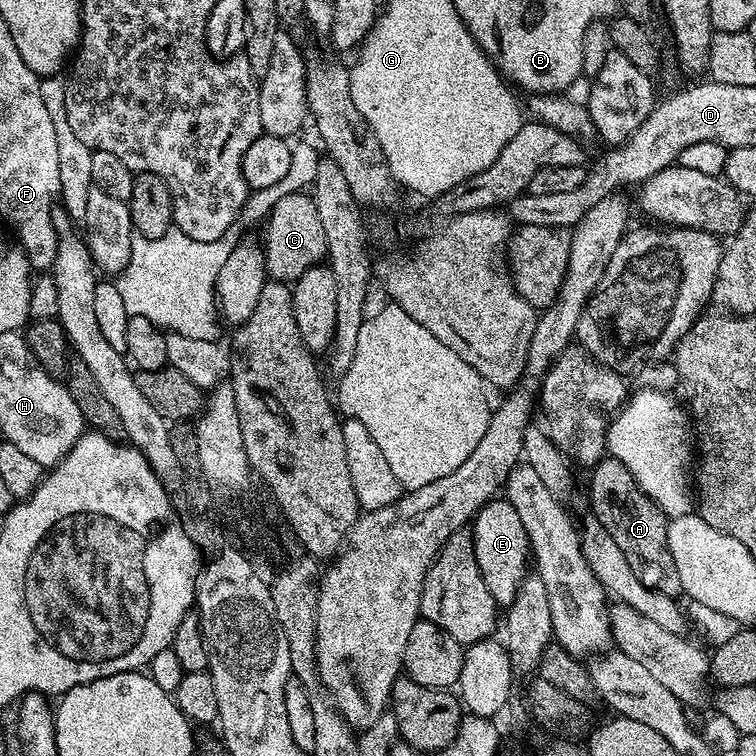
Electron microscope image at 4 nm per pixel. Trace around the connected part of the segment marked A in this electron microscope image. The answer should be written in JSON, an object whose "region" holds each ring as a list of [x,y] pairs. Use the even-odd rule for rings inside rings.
{"region":[[[605,458],[591,469],[592,481],[588,484],[588,496],[592,499],[592,512],[595,523],[618,542],[618,550],[630,562],[638,582],[642,582],[653,593],[661,596],[681,595],[678,570],[666,542],[669,517],[648,496],[648,493],[637,484],[635,478],[622,466],[622,462]]]}

